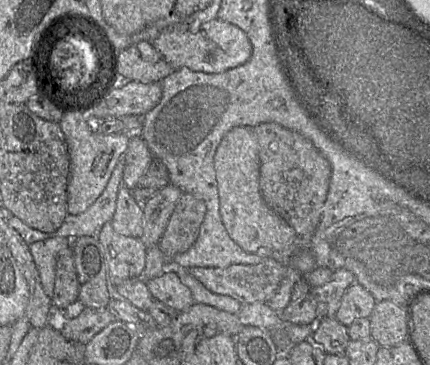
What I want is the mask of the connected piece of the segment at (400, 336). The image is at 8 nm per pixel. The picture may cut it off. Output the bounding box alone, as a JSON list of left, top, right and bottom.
[369,301,408,347]

